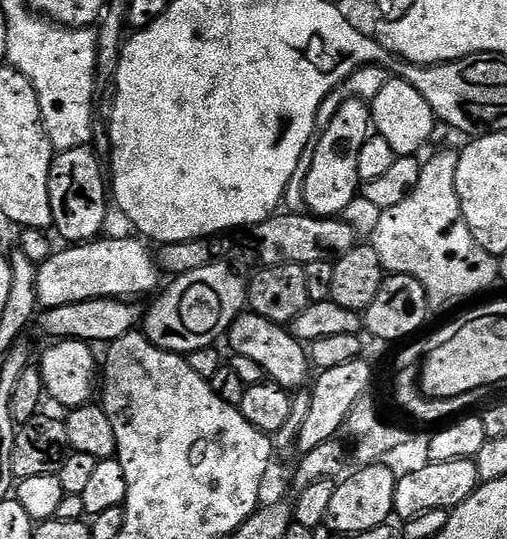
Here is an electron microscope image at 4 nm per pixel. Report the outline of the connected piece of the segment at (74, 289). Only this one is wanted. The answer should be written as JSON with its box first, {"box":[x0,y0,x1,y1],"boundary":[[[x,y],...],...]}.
{"box":[37,239,163,309],"boundary":[[[105,239],[65,246],[62,252],[61,249],[54,251],[47,262],[37,265],[37,302],[42,309],[71,306],[71,302],[87,302],[95,298],[133,300],[158,291],[157,283],[163,278],[163,272],[154,249],[149,249],[150,245],[144,239]]]}

